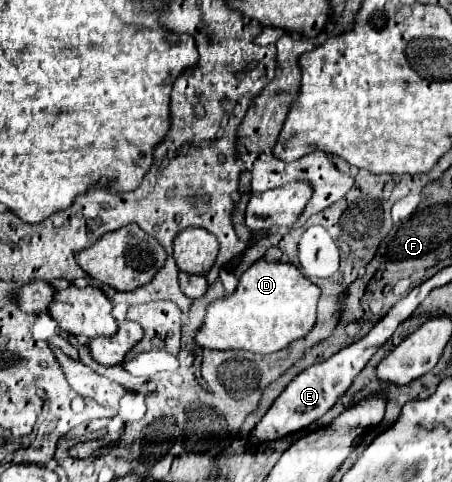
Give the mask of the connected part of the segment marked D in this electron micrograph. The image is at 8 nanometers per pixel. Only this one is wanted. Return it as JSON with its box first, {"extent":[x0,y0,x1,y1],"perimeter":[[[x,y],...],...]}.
{"extent":[195,258,321,354],"perimeter":[[[265,258],[257,260],[243,272],[231,296],[211,304],[195,340],[199,346],[211,350],[247,350],[253,354],[279,352],[313,330],[319,296],[321,290],[307,280],[297,266]]]}

